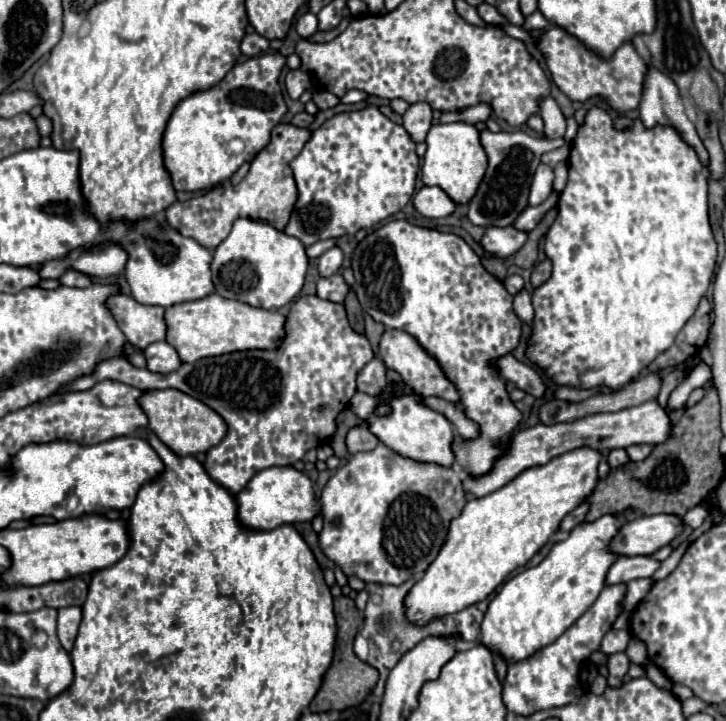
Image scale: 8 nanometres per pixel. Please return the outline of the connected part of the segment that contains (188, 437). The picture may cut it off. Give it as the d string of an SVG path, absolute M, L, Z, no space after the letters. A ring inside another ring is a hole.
M146 390L142 392L138 404L148 416L148 430L178 456L208 452L226 436L226 422L212 408L180 390Z

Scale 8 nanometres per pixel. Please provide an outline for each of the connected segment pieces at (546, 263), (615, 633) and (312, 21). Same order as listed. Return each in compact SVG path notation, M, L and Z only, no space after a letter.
M546 258L546 260L538 262L538 264L534 266L534 270L532 270L532 276L530 276L532 286L538 288L540 284L544 284L544 282L550 278L550 274L552 274L552 264L550 264L550 260Z
M610 630L610 632L604 636L600 650L602 650L604 654L624 652L626 646L628 646L628 640L630 640L630 632L628 632L628 630Z
M306 12L302 14L298 20L296 20L296 32L302 36L302 38L308 38L316 32L318 28L318 18L312 14L312 12Z

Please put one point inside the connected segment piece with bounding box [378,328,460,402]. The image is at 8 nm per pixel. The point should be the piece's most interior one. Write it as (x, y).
(398, 350)

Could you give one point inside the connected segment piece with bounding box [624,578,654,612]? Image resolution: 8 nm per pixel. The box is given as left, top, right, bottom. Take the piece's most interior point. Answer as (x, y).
(637, 589)

